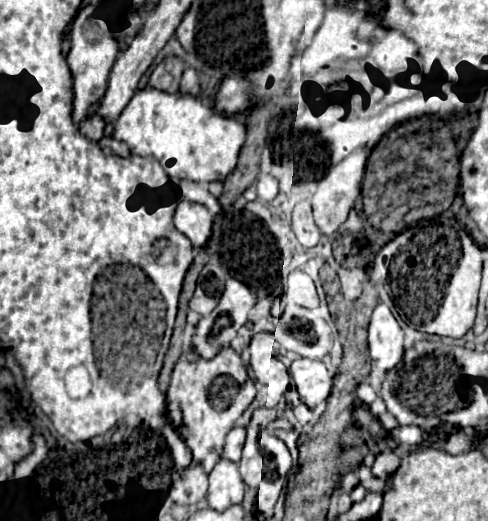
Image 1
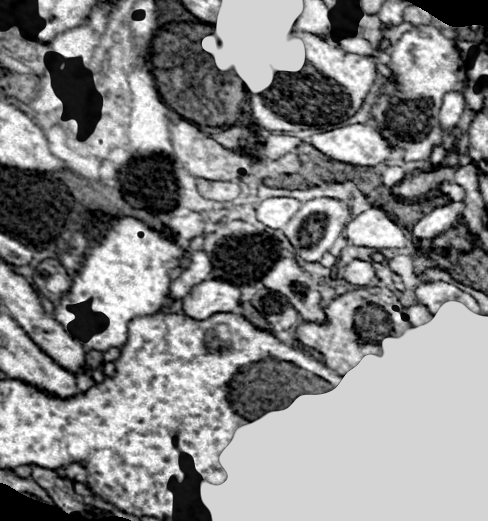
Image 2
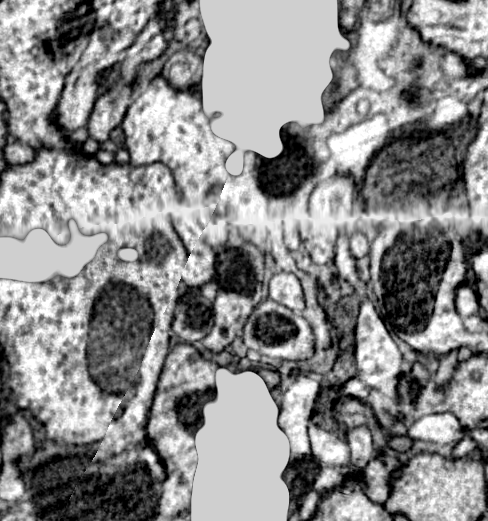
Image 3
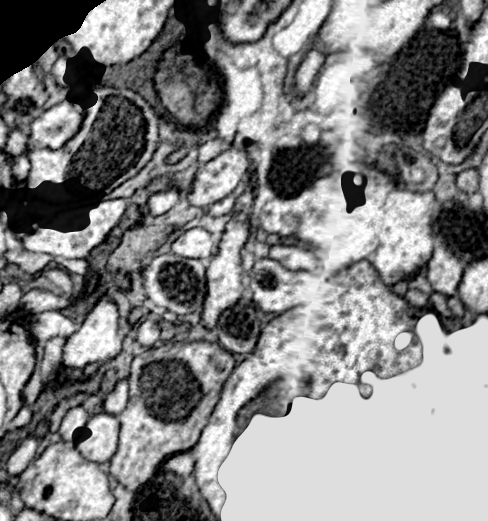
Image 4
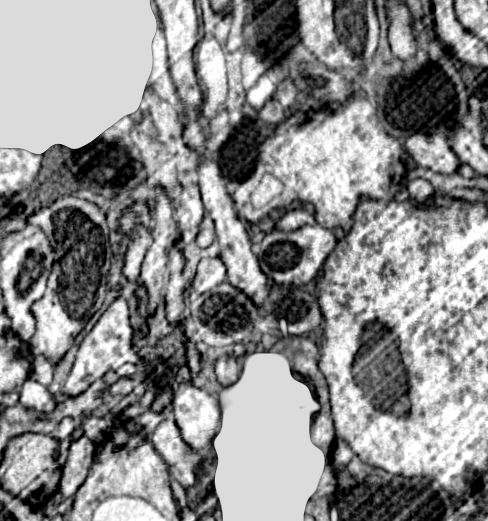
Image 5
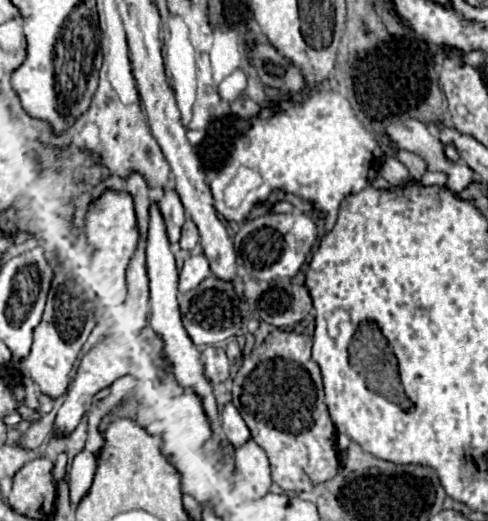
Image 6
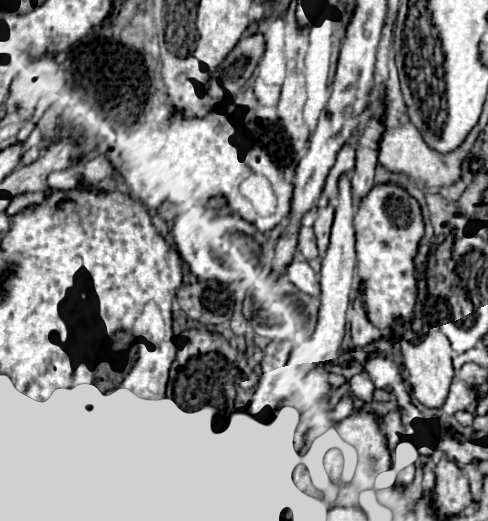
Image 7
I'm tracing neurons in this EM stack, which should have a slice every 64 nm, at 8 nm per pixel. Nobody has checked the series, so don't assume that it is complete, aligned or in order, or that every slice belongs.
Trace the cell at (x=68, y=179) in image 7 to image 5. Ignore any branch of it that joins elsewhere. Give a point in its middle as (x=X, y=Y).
(x=468, y=195)

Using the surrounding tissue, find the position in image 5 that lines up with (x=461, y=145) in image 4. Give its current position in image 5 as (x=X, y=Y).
(x=356, y=39)

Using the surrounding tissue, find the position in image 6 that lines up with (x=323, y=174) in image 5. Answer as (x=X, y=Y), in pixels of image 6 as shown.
(x=297, y=163)

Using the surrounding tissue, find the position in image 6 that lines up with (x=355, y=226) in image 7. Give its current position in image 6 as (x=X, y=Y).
(x=144, y=220)

